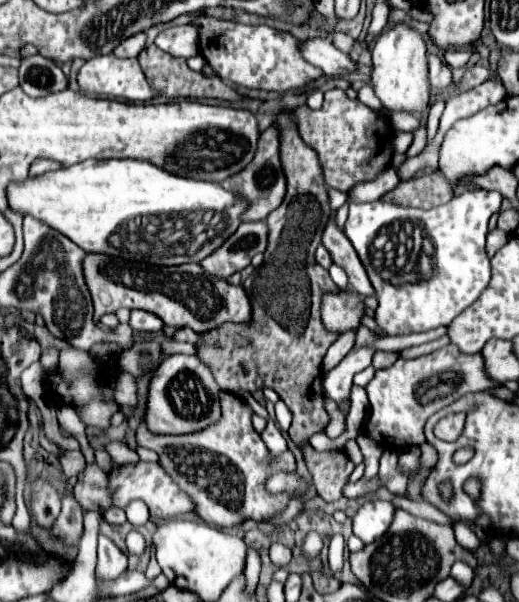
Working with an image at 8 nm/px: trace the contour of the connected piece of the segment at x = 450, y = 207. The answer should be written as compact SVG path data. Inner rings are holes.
M330 189L330 205L332 205L332 209L340 209L344 203L348 205L348 221L346 221L346 225L344 225L344 233L346 233L346 237L350 239L350 243L352 243L352 247L356 249L356 253L358 253L358 257L360 257L360 261L362 261L362 265L366 267L366 273L368 273L368 277L370 277L370 281L372 281L372 285L374 285L374 289L376 289L376 295L378 295L378 309L376 309L376 323L386 331L386 335L406 335L406 333L420 333L420 331L430 331L430 329L436 329L436 327L440 327L440 325L450 325L452 323L452 319L454 317L458 317L464 309L468 309L474 301L476 301L476 297L480 297L480 293L488 287L488 283L490 283L490 257L486 255L486 249L484 249L484 245L486 245L486 233L488 233L488 221L490 221L490 217L494 215L494 213L498 213L500 211L500 205L502 205L502 195L498 193L498 191L482 191L482 189L474 189L474 191L466 191L466 193L462 193L462 195L456 195L448 205L440 205L440 207L434 207L434 209L416 209L416 207L404 207L404 205L398 205L398 203L392 203L392 201L384 201L384 199L378 199L378 201L366 201L366 203L358 203L358 201L352 201L352 203L348 203L348 193L344 193L344 191L336 191L336 189ZM430 241L432 241L432 245L434 245L434 253L432 253L432 275L428 275L426 273L426 265L424 265L424 257L430 257Z

